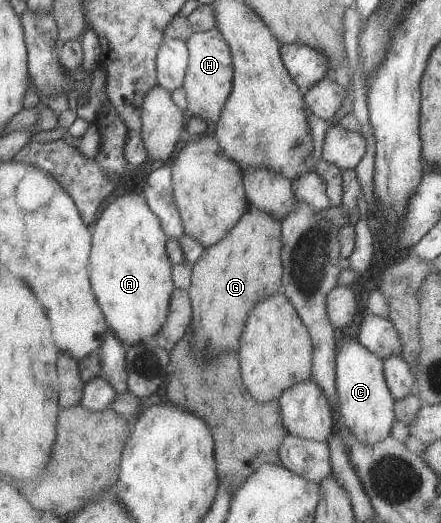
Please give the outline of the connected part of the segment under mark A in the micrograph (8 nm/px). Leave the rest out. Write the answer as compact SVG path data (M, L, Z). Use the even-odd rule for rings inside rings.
M136 190L106 205L96 221L89 255L92 291L104 312L109 331L125 348L152 339L162 331L174 291L172 260L166 251L169 239L159 217Z

